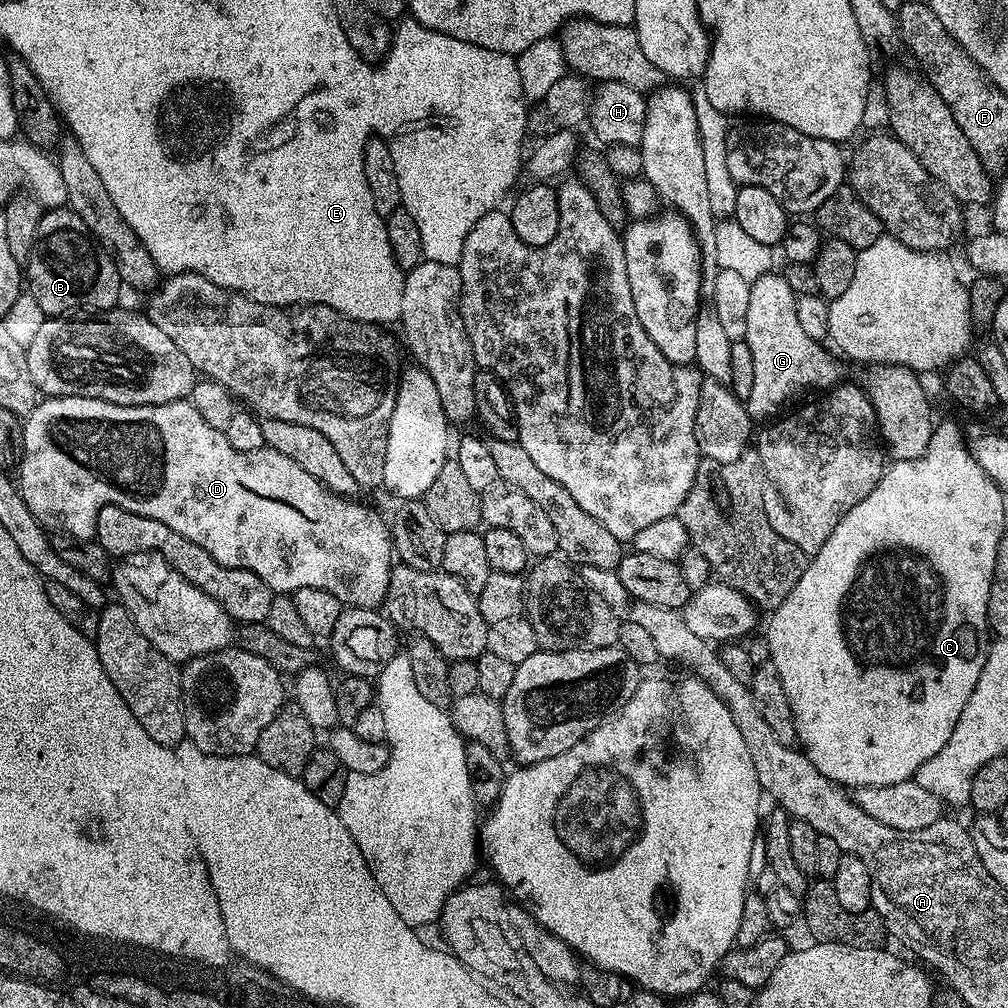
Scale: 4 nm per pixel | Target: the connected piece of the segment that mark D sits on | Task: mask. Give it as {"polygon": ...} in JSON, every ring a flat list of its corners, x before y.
{"polygon":[[53,396,44,398,37,403,36,409,28,415,23,421,24,425,24,452,20,456,20,466,18,469,18,487,22,498,26,502,26,506,30,506,30,514,34,514,34,518,38,518,38,522,44,525,45,529,55,530,56,532,65,532,74,538,82,538,83,540,91,540,96,535,96,519,98,518,98,510,102,510,102,506,113,504,122,510,130,510,134,514,142,514,146,518,154,518,158,522,162,522,166,526,170,526,170,530,174,530,178,534,182,534,182,538,190,538,190,542,194,542,198,546,202,546,202,550,206,550,206,554,210,554,210,558,214,558,214,562,222,562,222,566,230,566,231,568,245,568,254,574,258,574,258,578,262,578,262,582,266,582,266,586,272,589,276,594,291,594,305,588,306,586,314,586,318,590,326,590,330,594,334,594,334,598,338,598,341,605,351,606,353,608,374,608,379,609,384,603,388,587,390,586,390,574,394,567,394,549,392,547,392,534,389,525,379,514,368,506,362,506,355,499,345,498,343,496,335,496,328,488,323,488,317,480,310,478,310,474,306,474,306,470,302,470,302,466,298,466,298,462,294,462,294,458,286,458,286,454,278,454,273,448,263,447,253,452,239,452,234,450,234,446,230,446,230,442,226,442,223,432,214,430,214,426,210,426,210,422,202,419,202,414,198,414,198,410,194,410,194,406,188,400,179,400,178,402,166,402,165,404,155,404,154,406,118,406,111,404,105,400,95,400,94,398,86,398,85,396]]}

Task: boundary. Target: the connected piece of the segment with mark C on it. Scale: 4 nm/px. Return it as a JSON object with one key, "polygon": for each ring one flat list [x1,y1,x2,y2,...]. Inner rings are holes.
{"polygon":[[944,420,935,425,930,438,930,446,924,455,913,460,897,460,887,465,884,476,834,526,834,534,826,538,826,542,809,559,802,578,790,590,790,594,771,613,772,621,768,624,766,635,770,642,771,663,778,670,778,678,782,678,782,690,786,690,786,698,790,702,790,710,796,723,796,739,799,747,810,762,828,780,848,790,865,788,866,786,890,786,894,782,906,782,913,779,919,768,946,742,950,742,950,734,954,734,954,726,958,726,958,718,962,718,962,710,966,710,966,702,970,702,970,694,974,694,974,686,978,686,978,678,982,674,982,666,986,666,986,658,990,647,990,629,988,627,988,603,990,602,990,586,994,578,994,566,998,558,998,542,1006,535,1004,528,1005,493,978,466,972,456,971,447,964,445,964,432,952,420]]}

